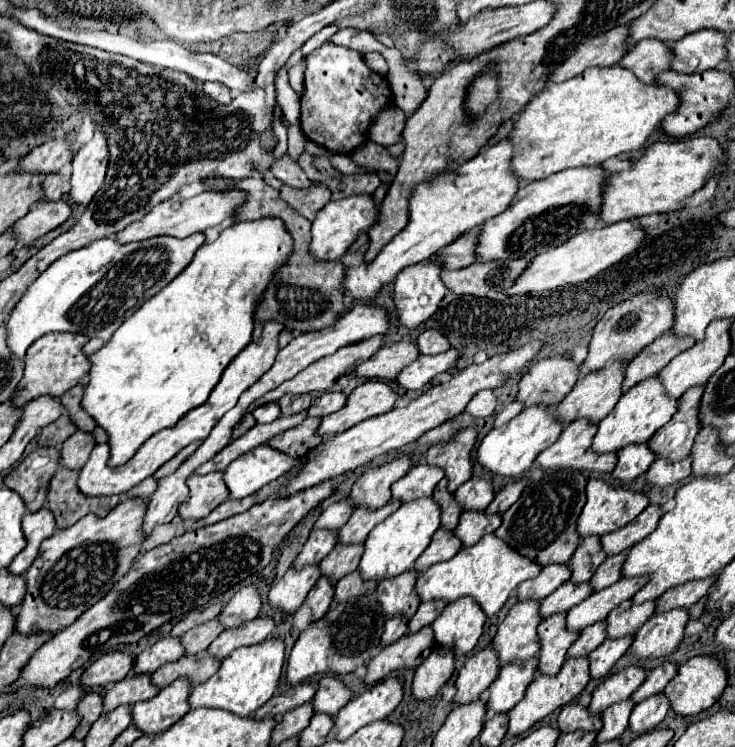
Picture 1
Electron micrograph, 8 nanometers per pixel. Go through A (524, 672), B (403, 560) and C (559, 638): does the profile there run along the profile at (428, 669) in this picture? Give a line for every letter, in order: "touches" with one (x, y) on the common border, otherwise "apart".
A: apart
B: apart
C: apart

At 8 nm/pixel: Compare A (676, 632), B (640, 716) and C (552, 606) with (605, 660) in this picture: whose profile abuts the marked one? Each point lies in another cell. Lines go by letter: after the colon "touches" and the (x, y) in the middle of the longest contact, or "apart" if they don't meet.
A: touches (631, 643)
B: apart
C: apart

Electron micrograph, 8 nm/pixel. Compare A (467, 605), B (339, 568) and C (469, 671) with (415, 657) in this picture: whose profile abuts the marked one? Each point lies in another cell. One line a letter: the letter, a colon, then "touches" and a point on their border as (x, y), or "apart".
A: touches (433, 635)
B: apart
C: apart

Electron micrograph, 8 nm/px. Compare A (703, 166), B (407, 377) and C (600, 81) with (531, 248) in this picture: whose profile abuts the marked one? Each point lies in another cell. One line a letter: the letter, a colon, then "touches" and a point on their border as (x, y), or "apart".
A: touches (601, 199)
B: apart
C: touches (560, 171)

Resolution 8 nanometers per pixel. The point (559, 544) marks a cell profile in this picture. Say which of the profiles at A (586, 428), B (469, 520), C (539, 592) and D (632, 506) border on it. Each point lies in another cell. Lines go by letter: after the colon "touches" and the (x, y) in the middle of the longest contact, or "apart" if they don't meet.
A: touches (564, 469)
B: touches (500, 523)
C: touches (555, 563)
D: touches (581, 511)

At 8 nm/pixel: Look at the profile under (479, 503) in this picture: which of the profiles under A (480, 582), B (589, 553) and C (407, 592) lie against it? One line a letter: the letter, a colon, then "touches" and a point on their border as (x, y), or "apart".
A: apart
B: apart
C: apart

